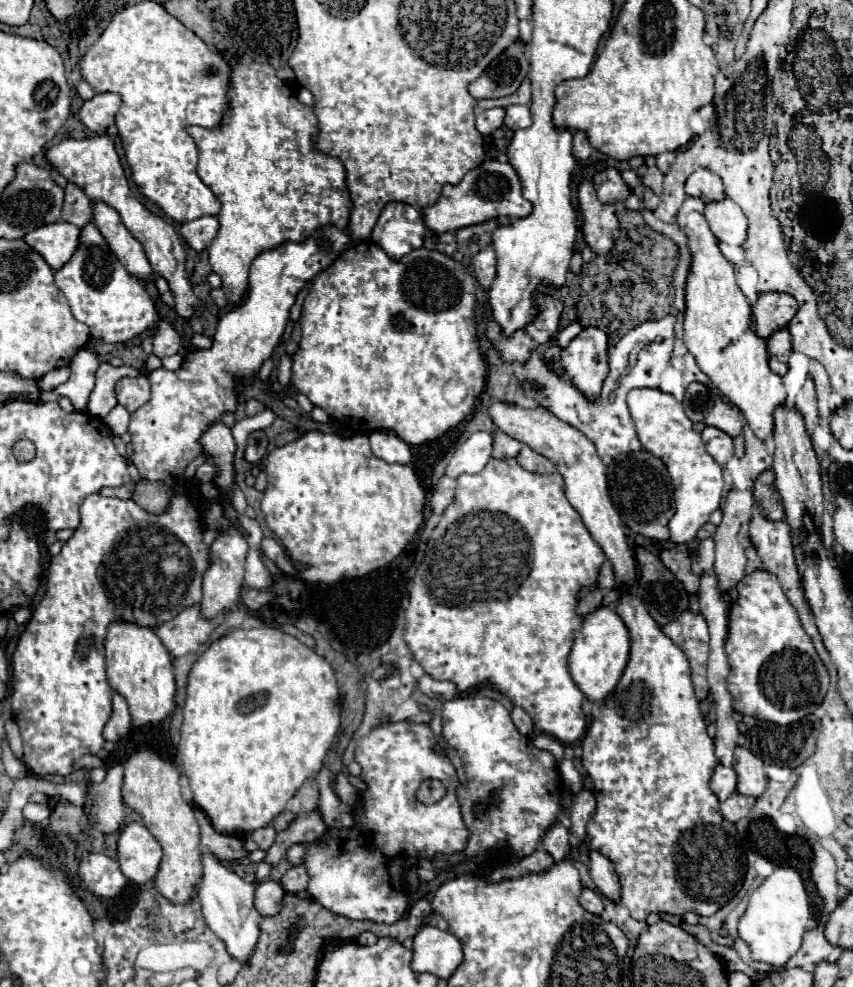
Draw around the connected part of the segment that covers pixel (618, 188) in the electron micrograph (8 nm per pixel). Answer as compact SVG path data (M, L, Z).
M608 167L600 173L596 173L594 187L596 187L598 199L602 203L620 203L620 201L626 201L626 197L630 195L628 185L622 181L620 173L614 167Z

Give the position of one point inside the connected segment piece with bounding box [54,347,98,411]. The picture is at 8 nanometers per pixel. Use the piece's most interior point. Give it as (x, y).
(79, 386)

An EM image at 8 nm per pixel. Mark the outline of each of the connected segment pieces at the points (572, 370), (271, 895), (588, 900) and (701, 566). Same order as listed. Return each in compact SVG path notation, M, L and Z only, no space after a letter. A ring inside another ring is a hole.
M586 327L582 329L568 347L562 349L560 355L560 363L564 373L572 379L572 383L576 385L576 389L590 401L594 401L600 395L602 383L608 377L608 337L604 331L600 331L598 327Z
M262 881L256 887L256 899L254 899L256 909L260 911L260 915L272 917L280 911L284 895L286 895L286 891L276 881Z
M582 889L582 893L580 893L580 905L586 911L594 913L594 915L600 915L604 911L604 905L602 905L600 895L596 891L592 891L592 889Z
M704 539L698 545L698 551L692 559L692 573L694 575L704 575L704 573L712 571L712 567L714 567L714 541Z

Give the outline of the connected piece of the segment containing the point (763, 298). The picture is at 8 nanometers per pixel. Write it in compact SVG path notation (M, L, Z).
M762 293L752 307L752 329L762 339L768 339L778 329L784 329L796 315L798 303L792 295Z

